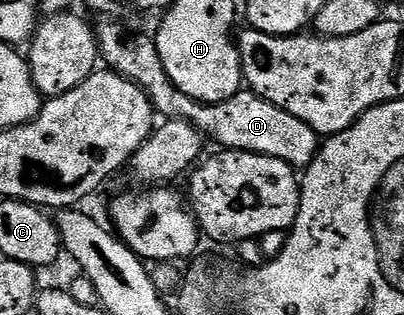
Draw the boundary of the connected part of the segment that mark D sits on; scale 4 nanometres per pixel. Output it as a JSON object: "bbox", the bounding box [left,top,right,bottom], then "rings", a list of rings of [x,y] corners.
{"bbox":[95,18,318,170],"rings":[[[105,18],[100,21],[101,25],[96,25],[95,35],[100,59],[104,63],[106,60],[109,63],[106,65],[112,71],[118,72],[121,76],[126,76],[131,82],[139,85],[149,95],[149,100],[153,104],[153,111],[158,117],[170,120],[186,120],[191,122],[191,126],[200,130],[201,135],[208,138],[212,143],[214,140],[215,143],[221,144],[217,146],[222,149],[230,152],[254,152],[260,156],[279,158],[290,164],[295,170],[308,168],[311,161],[317,157],[318,134],[314,128],[307,126],[307,122],[303,122],[303,118],[295,118],[295,114],[287,114],[287,110],[259,98],[254,92],[248,90],[240,90],[229,100],[221,101],[218,104],[203,104],[195,98],[188,97],[168,77],[167,70],[164,69],[163,61],[159,56],[159,50],[156,49],[154,37],[150,33],[148,36],[147,33],[140,32],[139,29],[132,28],[131,25],[124,24],[123,21],[117,19],[121,18]]]}

